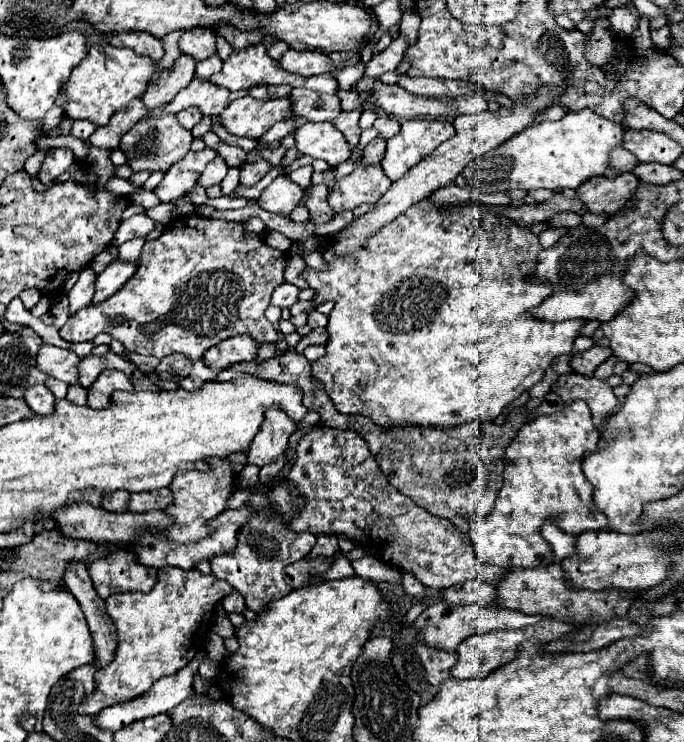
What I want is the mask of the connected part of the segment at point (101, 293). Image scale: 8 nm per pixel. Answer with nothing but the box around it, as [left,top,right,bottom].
[94,260,138,304]

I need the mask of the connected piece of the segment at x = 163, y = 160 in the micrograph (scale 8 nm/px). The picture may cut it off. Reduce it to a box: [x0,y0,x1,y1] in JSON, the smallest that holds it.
[120,116,192,172]

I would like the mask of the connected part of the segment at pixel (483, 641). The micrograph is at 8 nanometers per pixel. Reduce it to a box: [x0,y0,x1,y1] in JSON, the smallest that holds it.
[450,630,528,678]

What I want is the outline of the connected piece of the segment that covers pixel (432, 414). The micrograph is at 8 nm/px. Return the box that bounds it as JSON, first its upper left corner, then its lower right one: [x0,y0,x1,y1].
[300,198,584,428]

